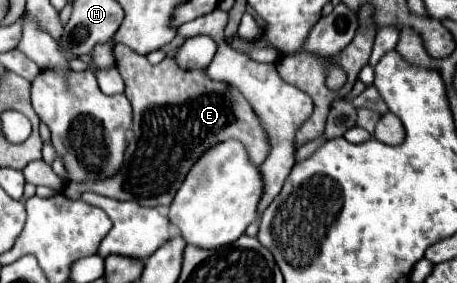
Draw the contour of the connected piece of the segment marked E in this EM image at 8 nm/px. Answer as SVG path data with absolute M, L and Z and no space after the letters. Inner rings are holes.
M121 43L115 47L115 61L125 79L125 97L133 105L135 137L129 141L125 165L119 175L99 183L67 183L63 193L69 199L79 199L83 191L95 191L119 201L137 201L143 207L169 205L191 169L191 163L195 163L207 147L223 139L243 139L253 163L261 165L269 155L271 145L267 131L263 131L259 117L237 87L213 81L201 69L181 69L171 57L163 59L159 65L151 65L145 55Z

